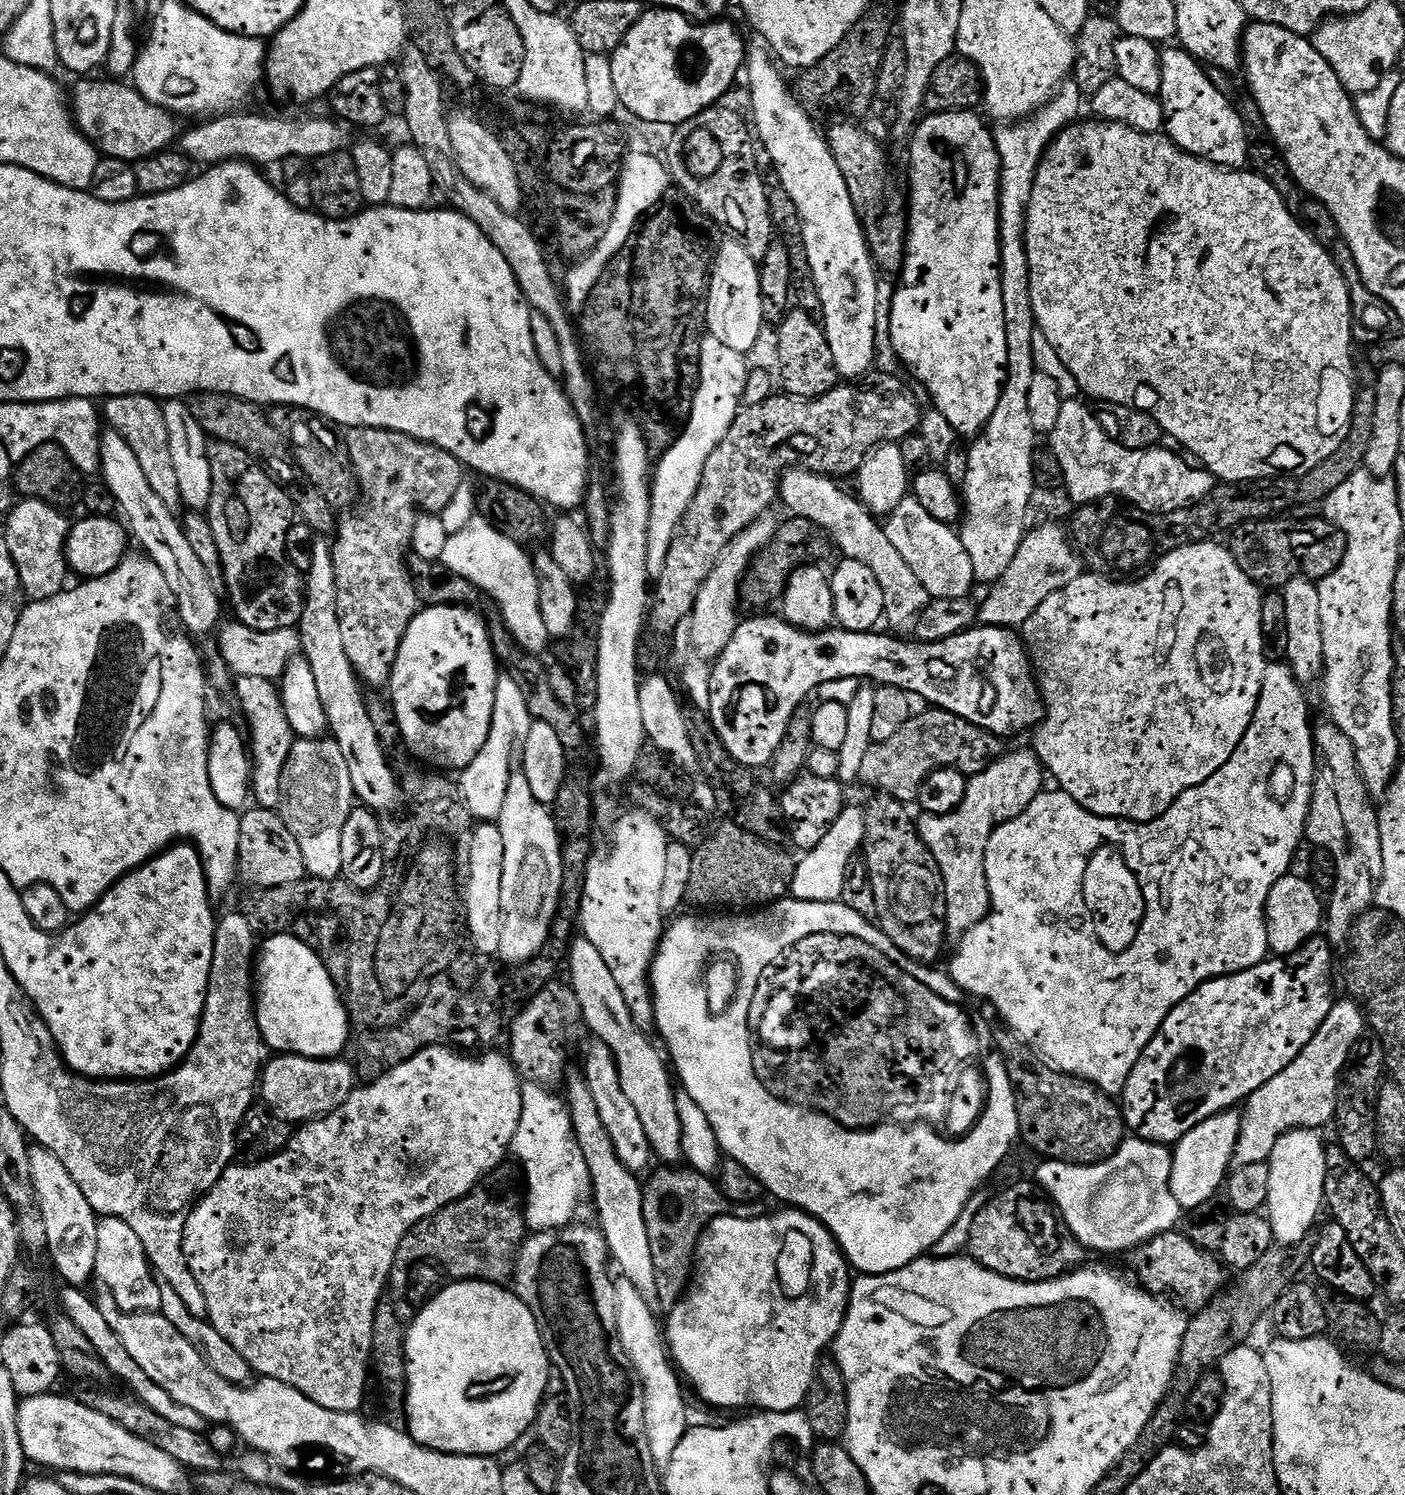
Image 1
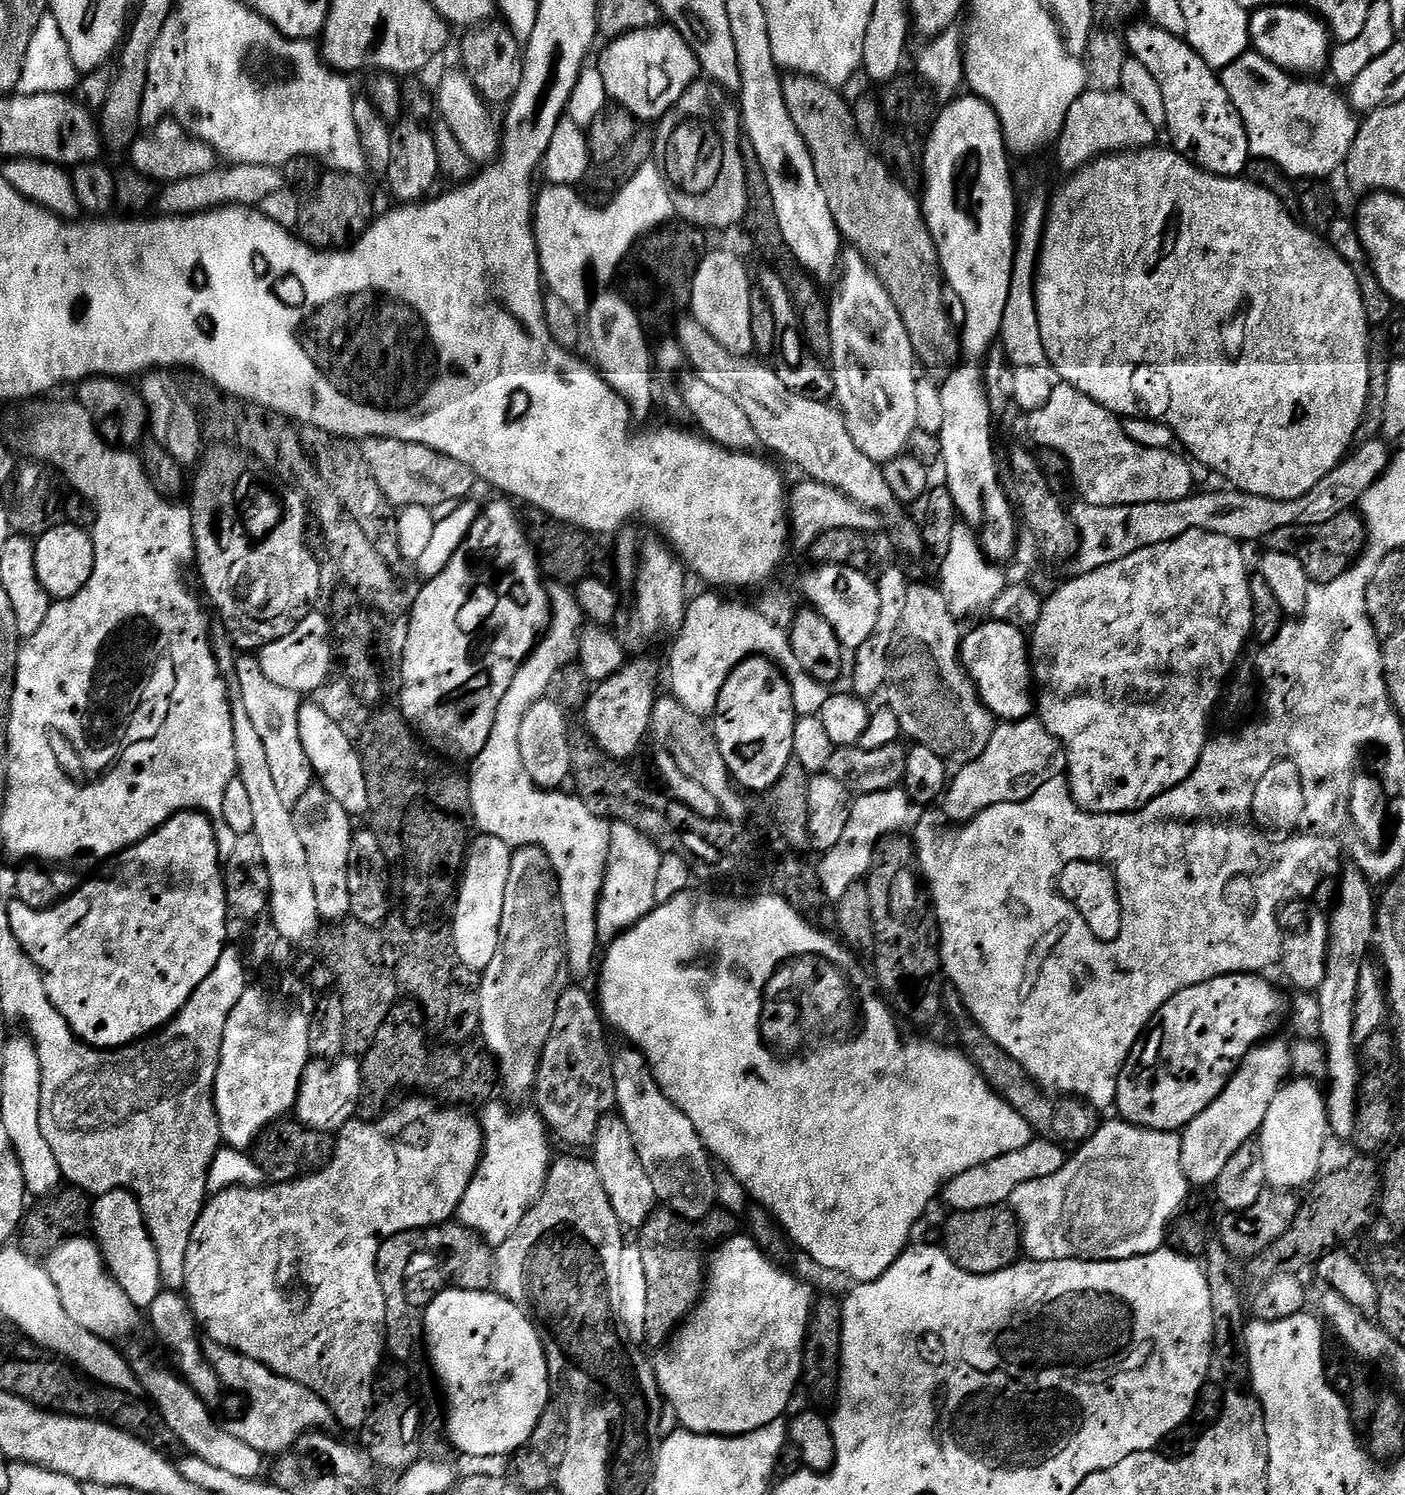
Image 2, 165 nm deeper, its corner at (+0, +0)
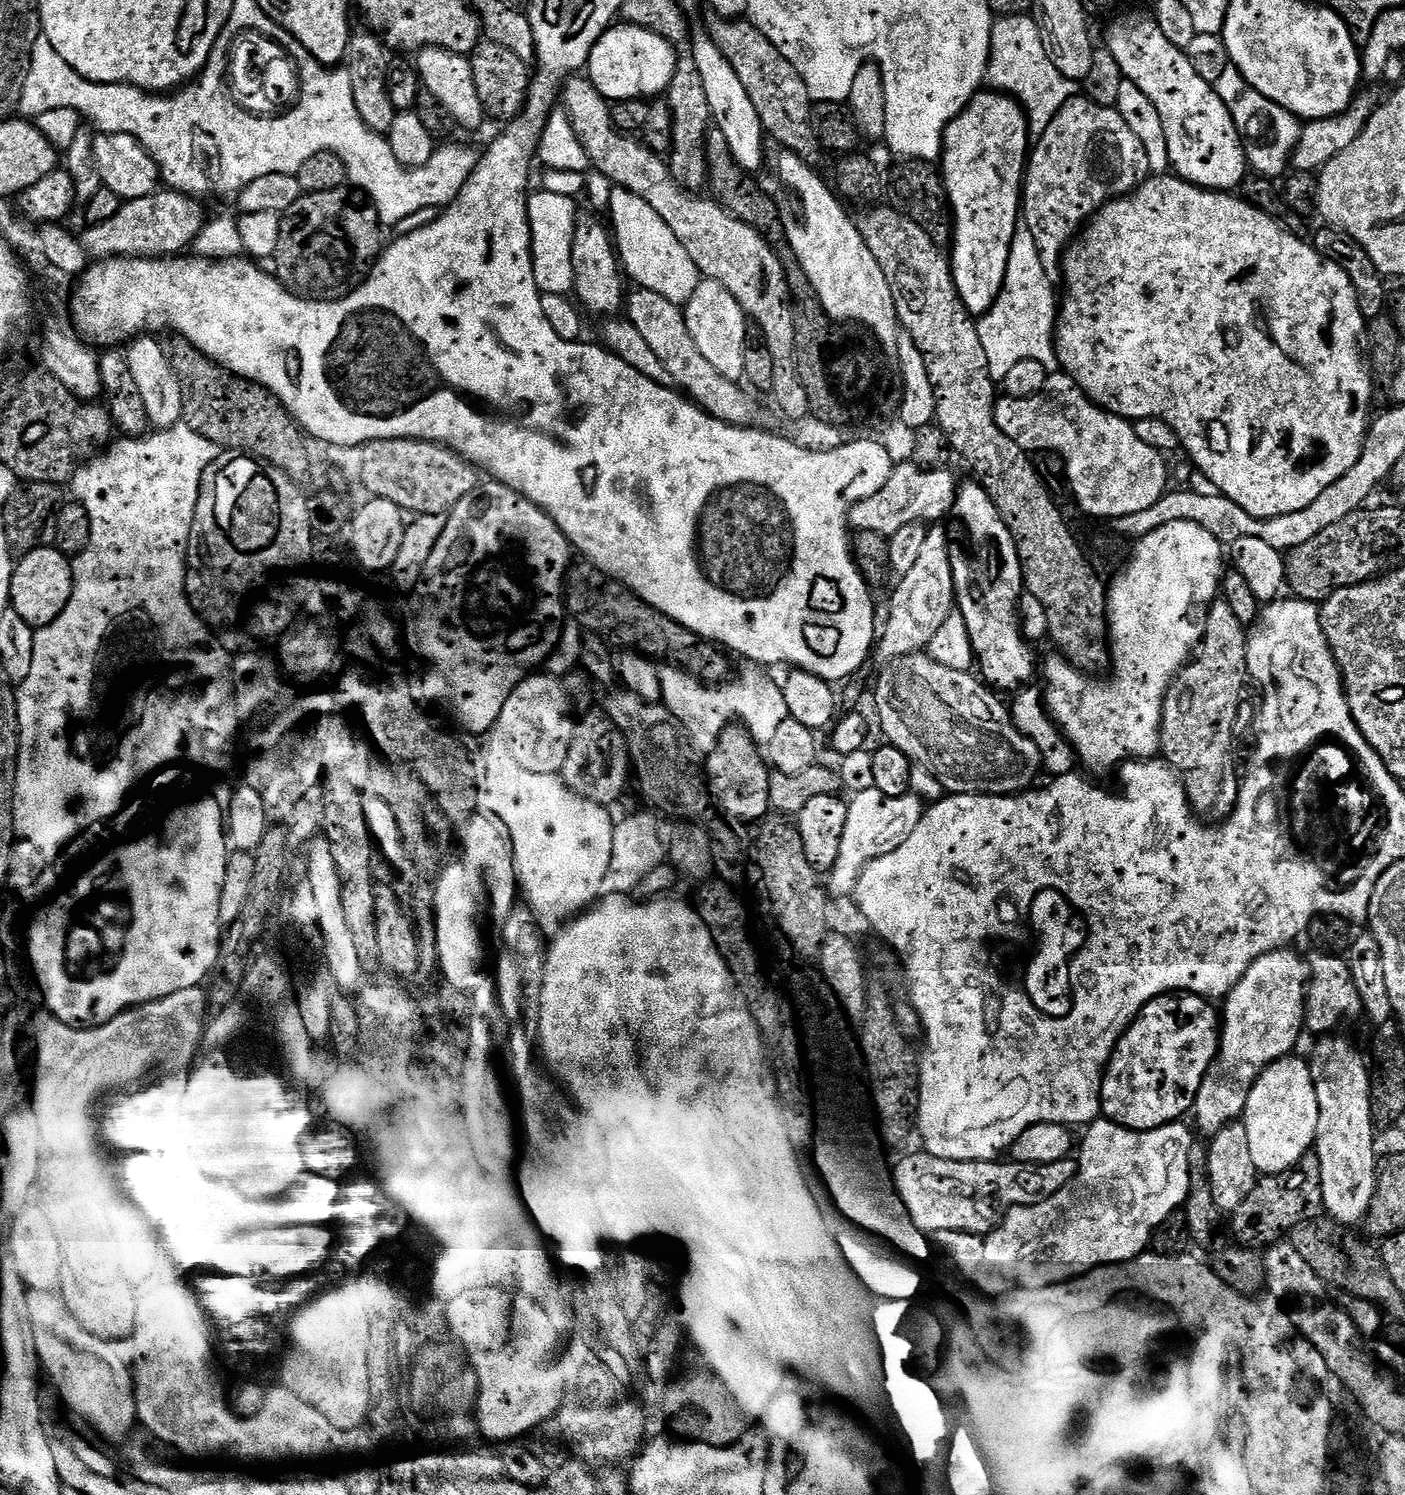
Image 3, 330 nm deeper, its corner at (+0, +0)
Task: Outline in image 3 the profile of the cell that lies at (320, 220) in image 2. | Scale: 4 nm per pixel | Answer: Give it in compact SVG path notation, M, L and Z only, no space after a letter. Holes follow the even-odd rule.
M355 186L303 193L289 209L283 212L280 224L281 233L278 235L277 250L274 255L275 275L289 289L299 290L304 294L340 294L349 286L361 283L372 271L374 261L386 244L386 239L384 240L386 228L380 222L375 204L369 200L366 193Z

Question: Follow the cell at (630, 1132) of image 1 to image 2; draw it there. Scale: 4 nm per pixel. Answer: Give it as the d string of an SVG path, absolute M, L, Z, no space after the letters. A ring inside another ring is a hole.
M609 1114L602 1118L596 1139L590 1145L590 1159L596 1165L598 1178L602 1178L602 1186L606 1186L606 1198L610 1198L610 1206L614 1206L614 1214L618 1214L621 1225L628 1230L643 1229L656 1211L658 1201L650 1182L650 1174L642 1170L642 1158L638 1158L638 1150L634 1150L630 1126L626 1126L619 1114Z

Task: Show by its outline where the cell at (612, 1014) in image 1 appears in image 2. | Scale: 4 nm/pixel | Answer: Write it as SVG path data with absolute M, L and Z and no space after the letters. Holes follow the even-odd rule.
M624 1046L621 1052L617 1051L612 1058L612 1069L618 1114L626 1126L630 1126L634 1150L638 1150L638 1158L642 1158L642 1170L650 1174L657 1201L683 1220L704 1220L717 1207L717 1169L712 1168L713 1157L708 1155L690 1118L662 1094L648 1059L637 1049Z

